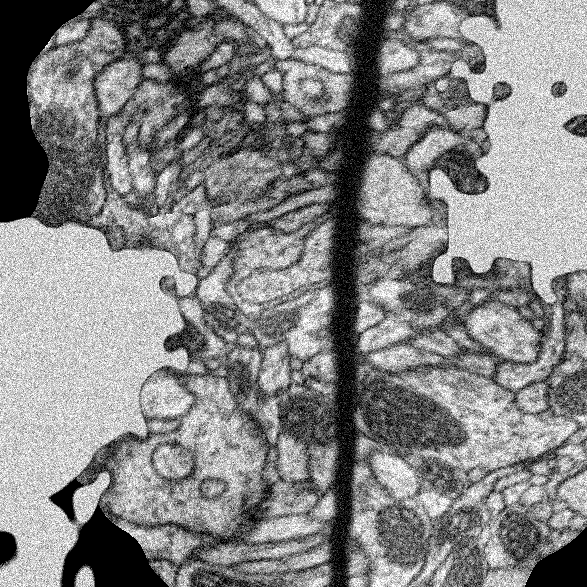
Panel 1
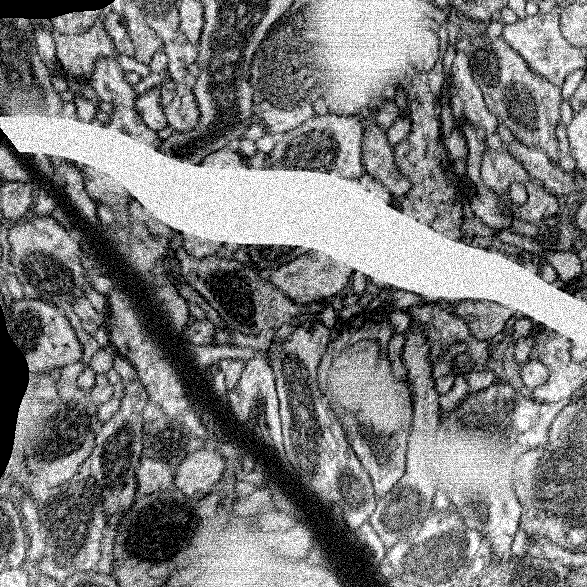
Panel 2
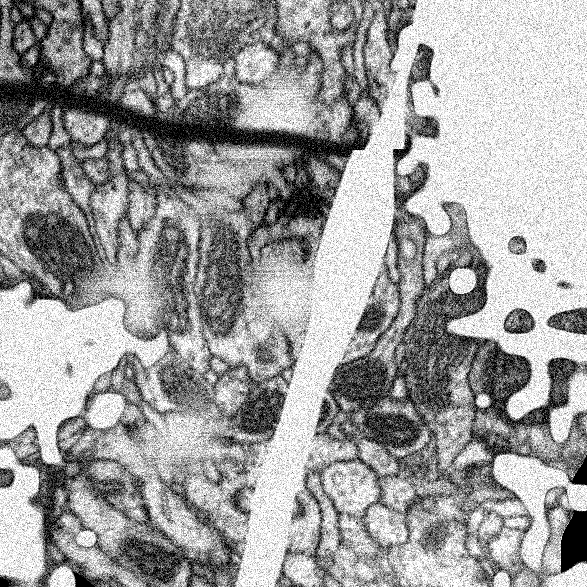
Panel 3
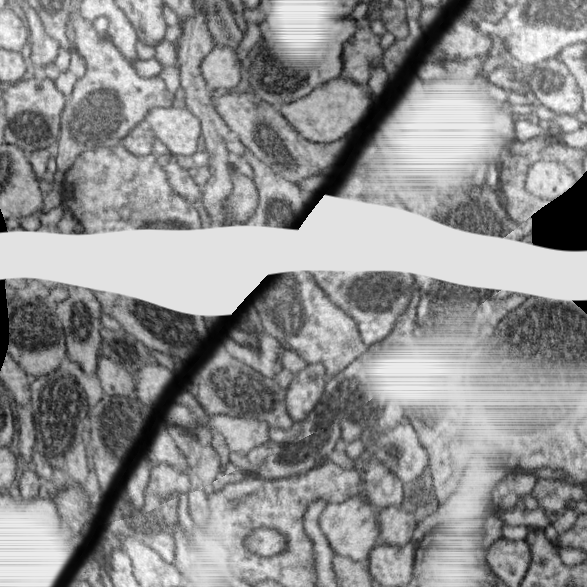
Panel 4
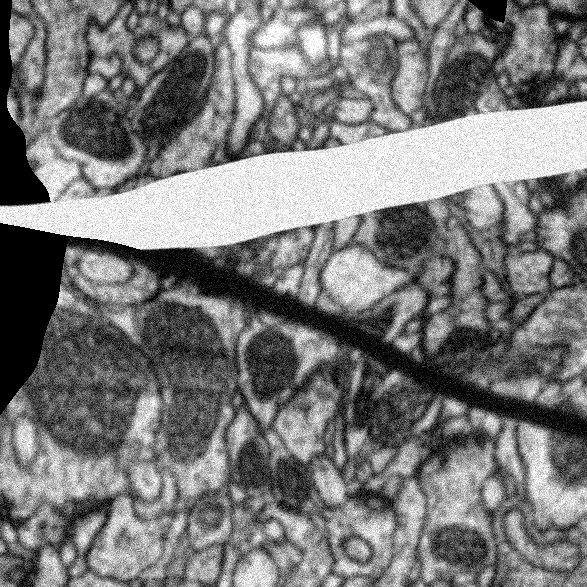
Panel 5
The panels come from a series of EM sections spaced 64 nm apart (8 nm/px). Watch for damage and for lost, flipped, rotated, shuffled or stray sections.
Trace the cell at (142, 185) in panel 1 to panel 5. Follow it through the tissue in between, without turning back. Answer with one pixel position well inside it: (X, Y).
(105, 267)

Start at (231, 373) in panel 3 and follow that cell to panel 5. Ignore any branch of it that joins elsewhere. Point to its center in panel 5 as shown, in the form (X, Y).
(331, 486)

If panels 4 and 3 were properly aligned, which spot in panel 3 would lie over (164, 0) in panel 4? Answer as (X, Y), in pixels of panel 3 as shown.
(88, 39)

